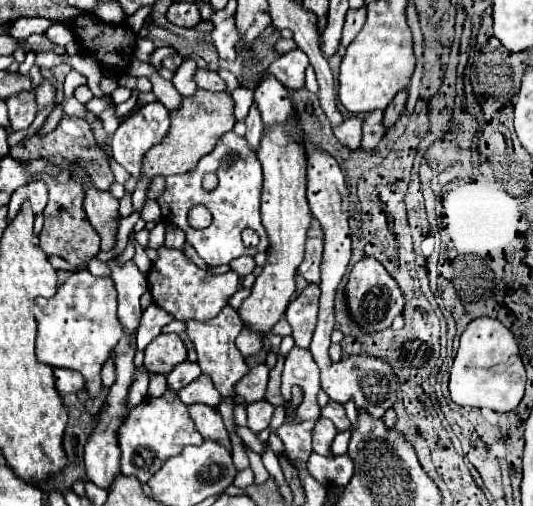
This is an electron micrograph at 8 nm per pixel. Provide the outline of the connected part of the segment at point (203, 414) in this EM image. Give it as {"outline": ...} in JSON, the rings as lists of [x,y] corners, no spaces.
{"outline":[[[197,403],[197,405],[189,407],[189,413],[191,413],[191,417],[193,417],[195,425],[197,425],[197,431],[203,435],[203,439],[211,439],[211,441],[219,443],[229,453],[233,451],[229,433],[225,429],[223,419],[221,419],[217,409],[213,409],[209,405],[203,405],[203,403]]]}

